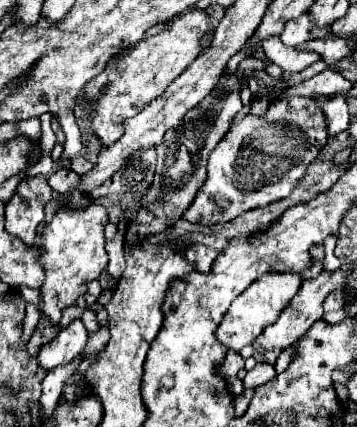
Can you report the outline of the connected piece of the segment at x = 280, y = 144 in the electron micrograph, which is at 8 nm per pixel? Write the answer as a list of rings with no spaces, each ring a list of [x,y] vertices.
[[[301,96],[275,100],[263,116],[245,114],[231,124],[223,142],[211,152],[207,160],[207,180],[183,218],[203,226],[215,226],[235,220],[247,210],[287,198],[305,176],[307,166],[327,144],[325,124],[327,120],[319,104],[313,98]]]

